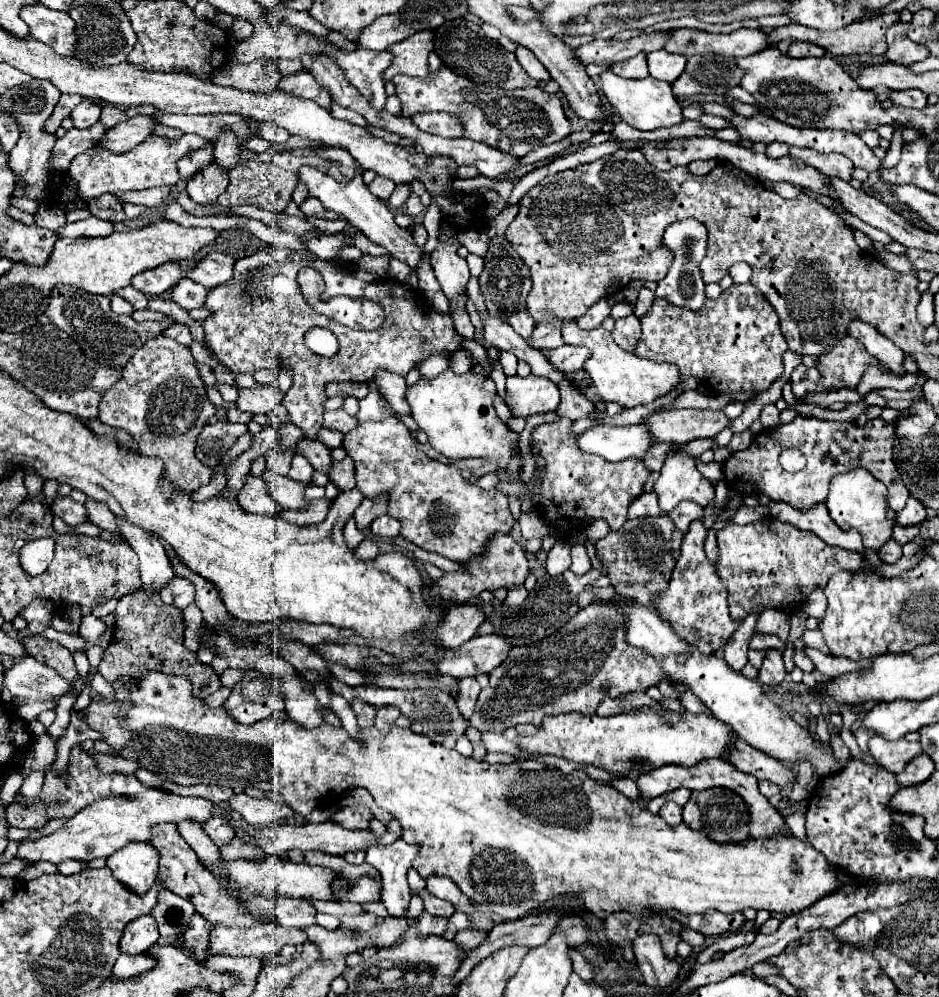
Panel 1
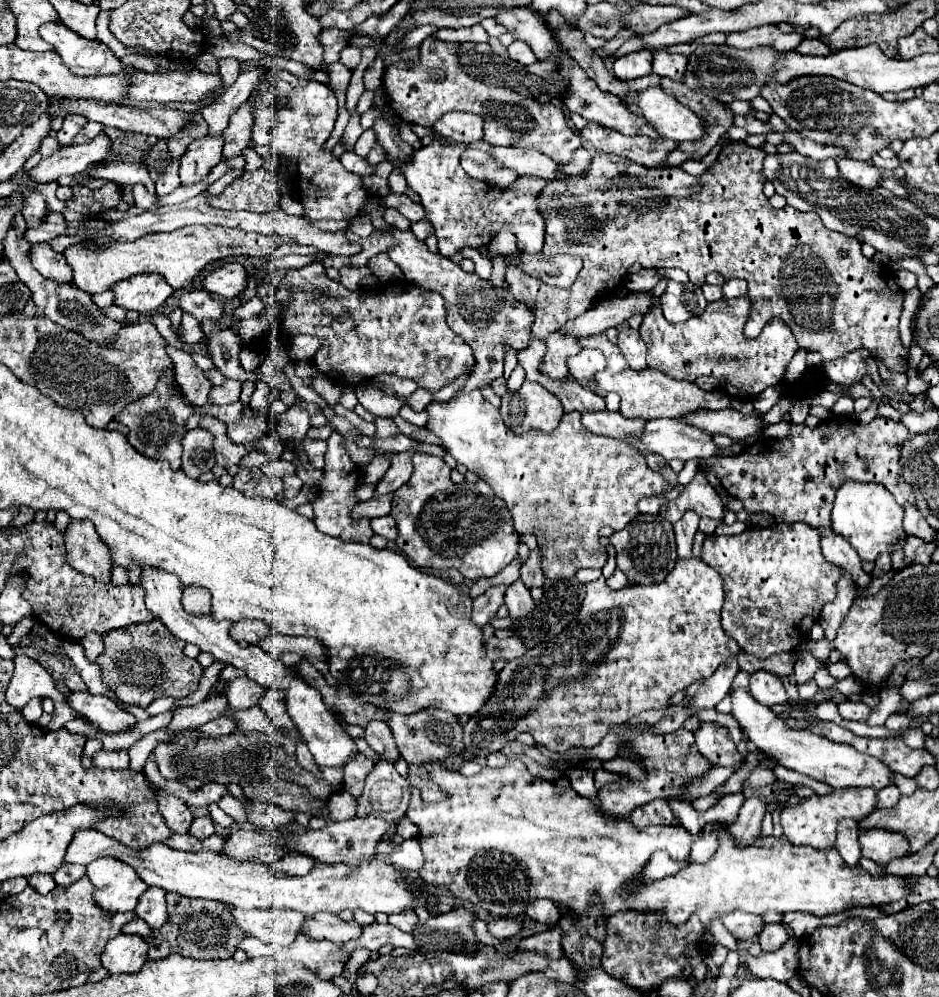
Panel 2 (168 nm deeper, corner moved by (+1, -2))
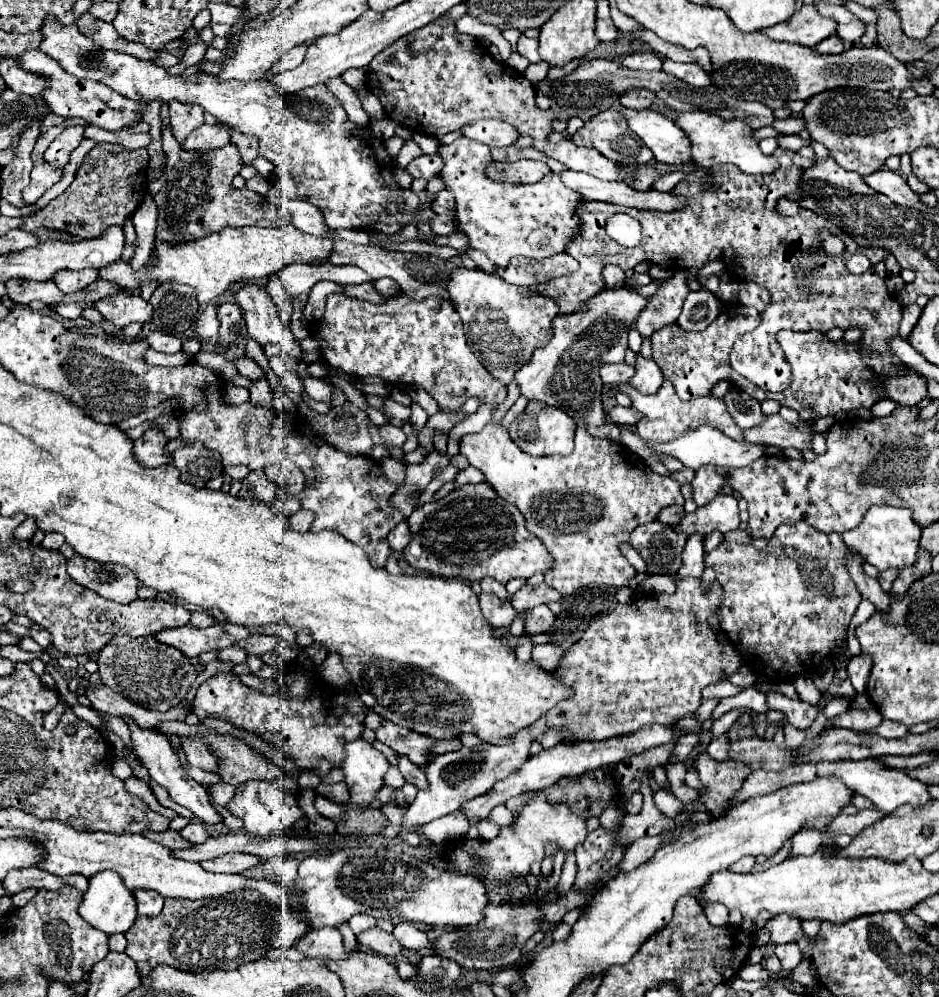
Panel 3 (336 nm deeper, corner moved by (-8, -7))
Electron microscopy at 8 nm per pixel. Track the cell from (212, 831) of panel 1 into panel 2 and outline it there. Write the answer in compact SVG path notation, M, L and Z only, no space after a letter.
M199 817L199 819L193 821L193 825L191 825L189 831L197 839L207 839L207 837L211 837L215 833L215 825L213 825L211 817Z

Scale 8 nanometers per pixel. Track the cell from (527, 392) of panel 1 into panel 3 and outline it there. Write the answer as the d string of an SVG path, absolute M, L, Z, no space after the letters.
M528 402L526 410L518 414L514 424L508 428L510 438L520 446L522 452L530 456L552 456L552 454L570 454L574 448L574 432L576 424L574 420L562 412L560 408L538 404L538 402Z

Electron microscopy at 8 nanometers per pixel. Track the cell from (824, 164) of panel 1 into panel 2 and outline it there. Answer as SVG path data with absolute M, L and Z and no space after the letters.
M841 157L841 159L837 159L837 167L839 167L839 173L857 187L875 189L877 183L881 181L881 171L875 165L865 163L865 161Z

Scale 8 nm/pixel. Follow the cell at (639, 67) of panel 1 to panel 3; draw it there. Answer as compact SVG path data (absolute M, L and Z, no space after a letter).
M642 52L642 54L630 54L622 60L622 64L626 68L632 70L660 70L662 68L662 60L660 56L656 56L654 52Z

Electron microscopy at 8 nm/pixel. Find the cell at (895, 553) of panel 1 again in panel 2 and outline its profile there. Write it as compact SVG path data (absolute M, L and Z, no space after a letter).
M883 553L879 555L879 559L875 561L875 569L871 571L873 577L883 577L885 573L891 571L891 555L889 553Z

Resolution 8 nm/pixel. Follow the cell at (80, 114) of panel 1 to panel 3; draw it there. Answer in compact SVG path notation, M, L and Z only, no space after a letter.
M68 126L44 152L44 162L54 168L64 168L70 162L70 154L84 138L84 126Z

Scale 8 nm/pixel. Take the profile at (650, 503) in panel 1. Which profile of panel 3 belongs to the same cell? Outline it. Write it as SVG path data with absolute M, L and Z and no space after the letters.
M668 506L668 508L664 508L662 512L660 512L660 516L658 516L658 520L660 522L664 522L664 524L670 524L670 526L676 526L682 518L684 518L684 508L682 506Z

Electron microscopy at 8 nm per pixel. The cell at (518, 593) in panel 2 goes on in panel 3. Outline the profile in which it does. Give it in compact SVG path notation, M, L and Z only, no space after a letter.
M536 606L528 612L528 618L526 618L526 630L532 632L532 634L542 634L542 632L548 632L550 626L554 624L556 616L548 610L548 606Z

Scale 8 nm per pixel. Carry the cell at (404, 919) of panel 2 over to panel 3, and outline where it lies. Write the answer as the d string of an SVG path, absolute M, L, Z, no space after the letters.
M404 922L404 924L398 924L392 934L394 934L396 940L398 940L404 948L408 948L408 950L424 950L424 948L430 946L428 936L426 936L424 932L420 932L420 930L412 928L412 926L406 924L406 922Z

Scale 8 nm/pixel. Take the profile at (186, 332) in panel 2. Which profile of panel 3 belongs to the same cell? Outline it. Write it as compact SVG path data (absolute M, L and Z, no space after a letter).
M210 304L200 314L198 328L196 330L198 330L198 334L202 338L210 338L210 336L216 336L218 334L218 328L220 328L220 322L218 322L218 316L216 316L216 304Z

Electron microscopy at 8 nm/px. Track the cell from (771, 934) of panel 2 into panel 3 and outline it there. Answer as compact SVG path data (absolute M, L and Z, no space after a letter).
M782 944L782 946L776 946L774 952L776 952L778 960L782 962L784 972L794 970L802 960L802 950L800 950L798 944Z

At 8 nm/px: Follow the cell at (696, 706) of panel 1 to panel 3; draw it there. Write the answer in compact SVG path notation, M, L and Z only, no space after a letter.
M718 736L718 738L710 740L706 752L708 752L708 756L712 756L712 760L726 760L726 752L728 752L726 736Z

